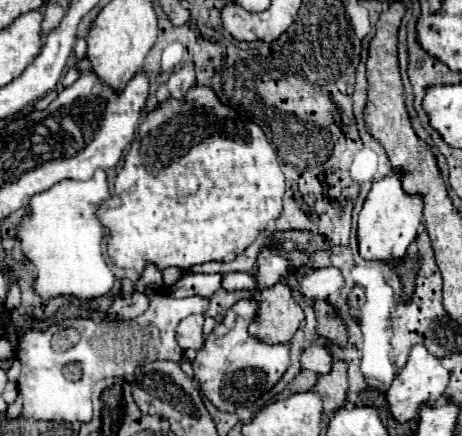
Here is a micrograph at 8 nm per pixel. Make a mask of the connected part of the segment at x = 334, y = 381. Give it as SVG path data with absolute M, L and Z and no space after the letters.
M333 362L331 372L325 376L319 376L311 390L321 396L323 412L329 414L329 412L343 408L347 386L349 386L347 384L347 364L345 362Z

